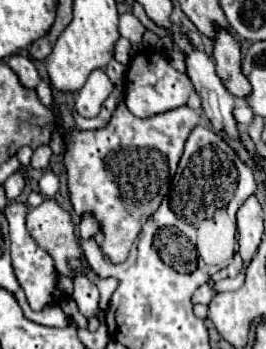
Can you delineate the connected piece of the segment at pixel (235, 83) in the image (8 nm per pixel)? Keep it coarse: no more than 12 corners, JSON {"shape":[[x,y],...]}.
{"shape":[[222,28],[214,40],[214,62],[226,90],[250,94],[240,68],[240,42]]}

